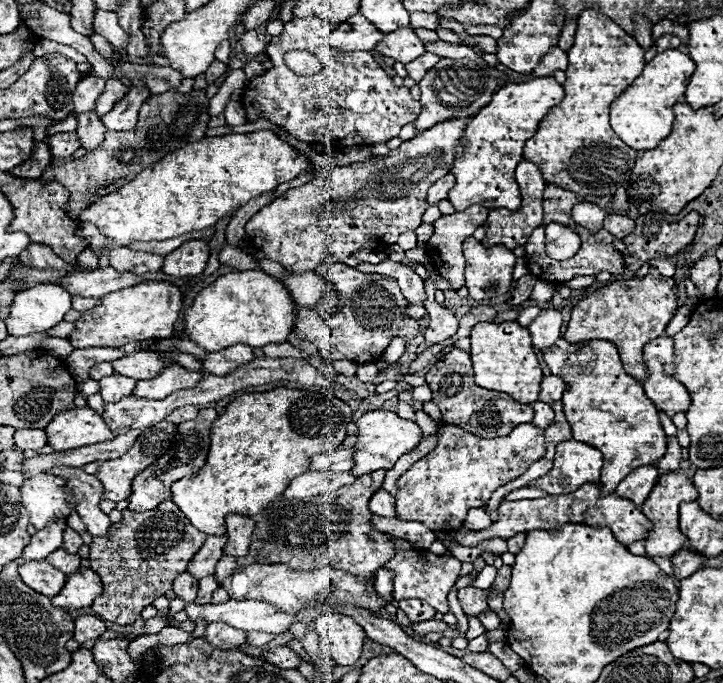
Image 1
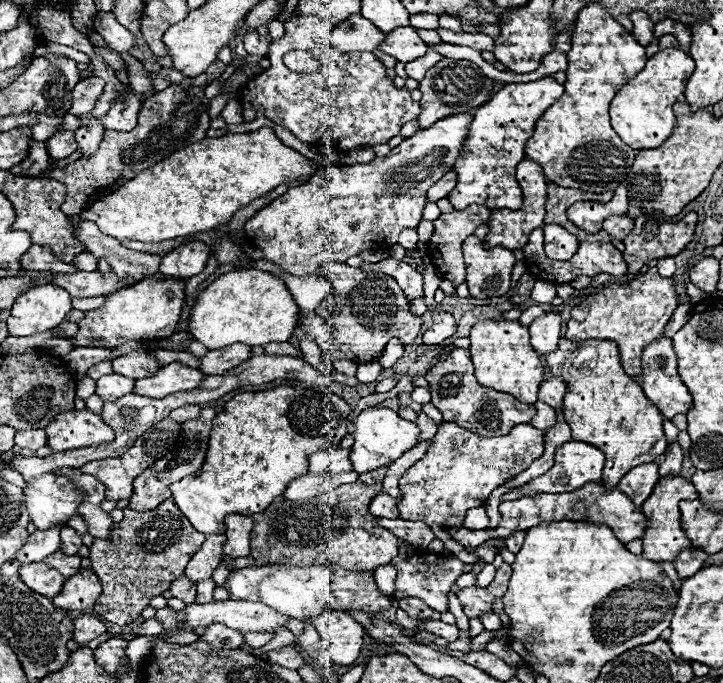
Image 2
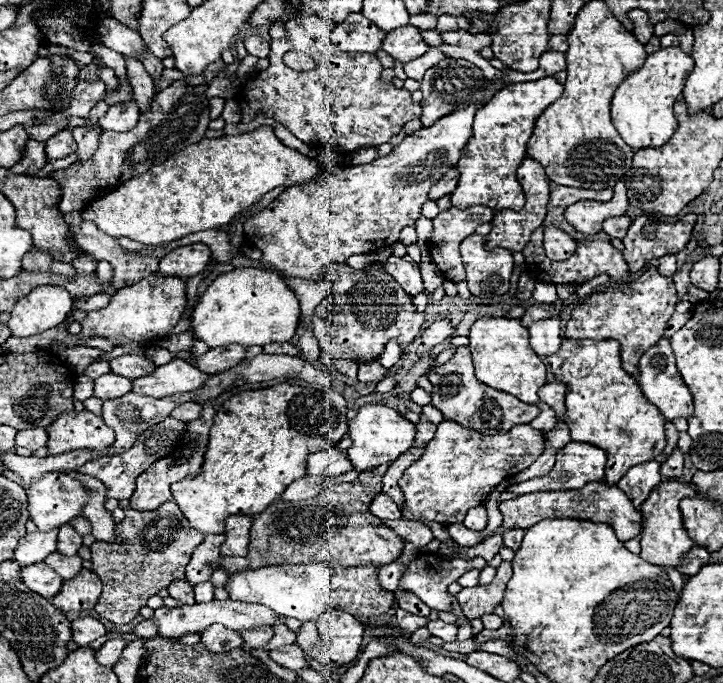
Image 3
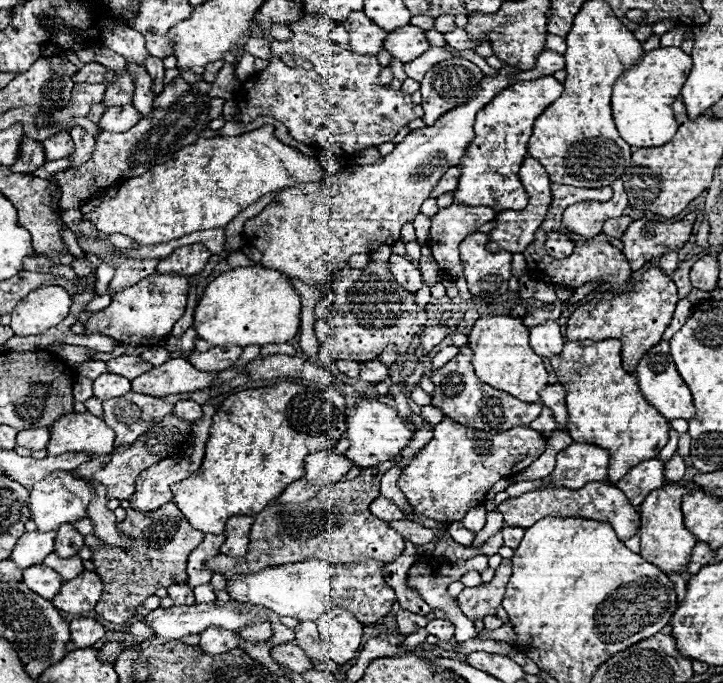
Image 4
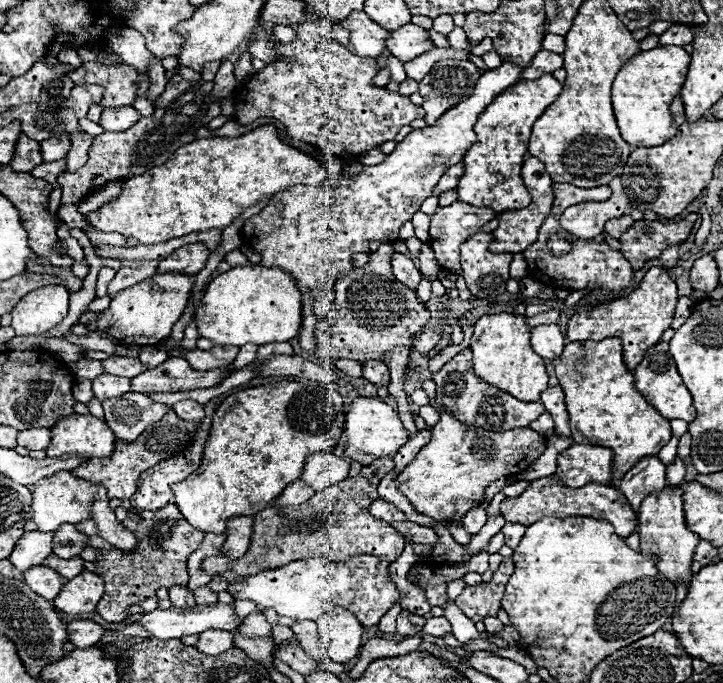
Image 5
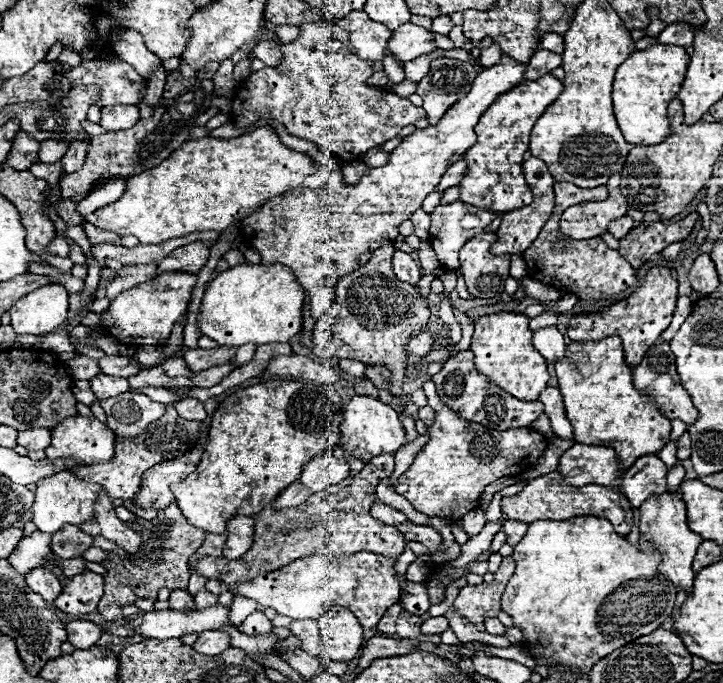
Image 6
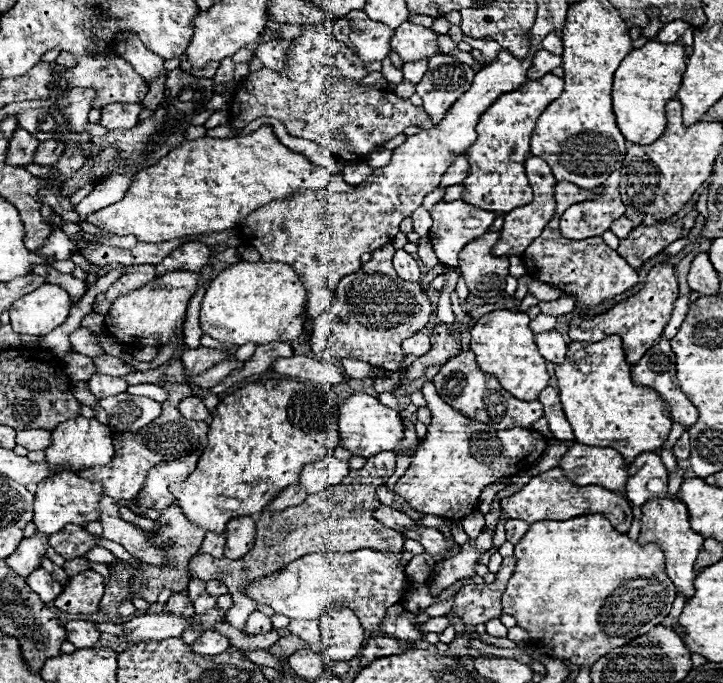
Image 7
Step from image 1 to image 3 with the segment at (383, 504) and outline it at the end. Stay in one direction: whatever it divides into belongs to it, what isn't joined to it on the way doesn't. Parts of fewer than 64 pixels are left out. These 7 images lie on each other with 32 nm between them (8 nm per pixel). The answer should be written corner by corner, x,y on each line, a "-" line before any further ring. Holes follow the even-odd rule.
378,494
378,498
374,498
374,502
370,504
370,512
374,516
378,516
380,520
394,520
394,518
402,518
400,508
384,494

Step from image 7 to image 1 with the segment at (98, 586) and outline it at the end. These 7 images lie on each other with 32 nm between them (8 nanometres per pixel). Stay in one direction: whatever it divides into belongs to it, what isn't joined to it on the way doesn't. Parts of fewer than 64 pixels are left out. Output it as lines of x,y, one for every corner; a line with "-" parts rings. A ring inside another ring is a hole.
78,568
76,574
72,574
66,580
66,586
52,598
52,604
64,610
80,610
90,608
94,598
102,594
102,582
98,574
90,568

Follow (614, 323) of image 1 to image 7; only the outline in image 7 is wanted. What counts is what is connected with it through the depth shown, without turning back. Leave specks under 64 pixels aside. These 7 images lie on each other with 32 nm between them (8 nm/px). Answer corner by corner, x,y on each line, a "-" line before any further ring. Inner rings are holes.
670,262
656,264
648,272
646,286
638,294
630,296
628,300
622,300
606,314
600,314
594,318
574,318
570,322
570,338
580,342
598,342
610,334
620,334
624,342
624,350
626,350
626,360
630,364
636,364
644,356
644,352
650,346
654,346
658,338
662,336
662,330
668,324
672,304
676,298
678,298
678,282
674,276
674,266

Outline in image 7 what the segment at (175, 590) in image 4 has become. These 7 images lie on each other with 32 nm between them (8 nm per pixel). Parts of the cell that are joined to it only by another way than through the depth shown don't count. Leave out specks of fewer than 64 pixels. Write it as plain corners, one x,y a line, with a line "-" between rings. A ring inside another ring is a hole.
176,592
176,594
172,594
172,598
166,602
164,612
172,612
172,614
178,614
178,616
190,618
190,616
194,616
194,606
192,606
190,598
186,596
186,592

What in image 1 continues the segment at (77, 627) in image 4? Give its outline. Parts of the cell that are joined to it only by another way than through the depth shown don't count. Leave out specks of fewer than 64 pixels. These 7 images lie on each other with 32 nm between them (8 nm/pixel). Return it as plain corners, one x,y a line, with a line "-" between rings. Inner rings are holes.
78,616
74,620
76,630
74,630
74,640
84,644
86,640
94,640
98,636
102,636
106,632
106,626
102,620
94,618
94,616

